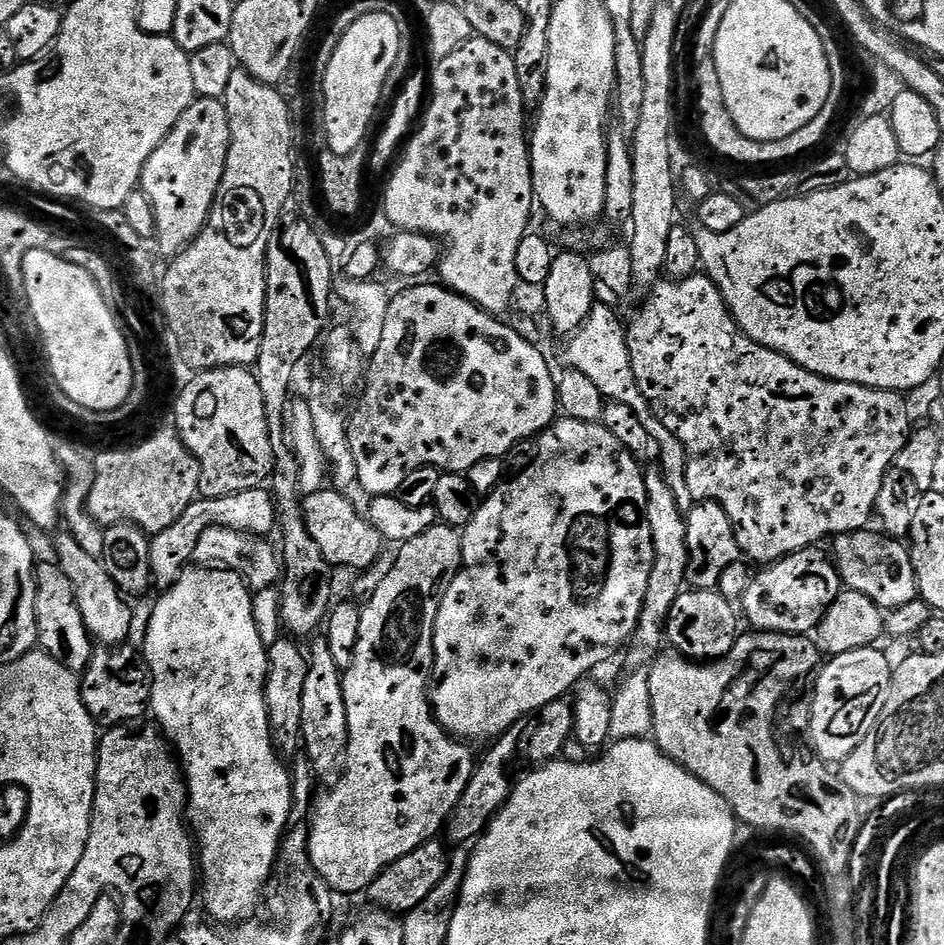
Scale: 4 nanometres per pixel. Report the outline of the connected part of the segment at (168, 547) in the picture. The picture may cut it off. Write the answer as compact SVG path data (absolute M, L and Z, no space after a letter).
M264 486L254 490L242 490L238 494L225 496L204 496L192 501L186 510L166 530L155 533L151 537L150 562L152 563L152 579L161 589L171 586L185 568L193 563L195 546L206 530L212 527L224 527L234 531L248 532L251 535L267 537L275 531L278 524L278 509L275 497Z

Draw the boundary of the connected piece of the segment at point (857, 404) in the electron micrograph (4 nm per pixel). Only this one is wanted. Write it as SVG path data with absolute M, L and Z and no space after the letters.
M697 274L695 276L686 276L683 280L673 280L671 278L661 279L659 282L652 285L650 291L647 293L648 301L640 308L640 313L633 318L632 324L627 325L626 331L628 334L628 349L630 350L630 366L634 366L634 378L638 378L638 390L642 390L642 394L647 398L649 406L658 419L661 420L663 426L673 432L674 437L684 447L684 452L687 456L687 464L684 468L686 474L685 486L687 488L687 495L691 497L693 501L699 502L702 500L713 500L718 502L726 514L730 518L730 522L734 526L736 531L736 541L740 547L741 553L749 561L757 560L757 565L767 566L769 564L775 564L776 561L781 560L783 556L788 556L791 552L797 552L803 548L810 548L819 545L819 540L827 541L829 538L835 538L841 536L843 532L859 532L869 527L868 519L873 519L876 511L876 503L878 502L878 494L882 490L882 482L886 478L888 471L892 469L892 463L898 458L898 454L902 450L902 446L908 441L910 435L910 427L908 428L908 404L903 395L899 392L887 392L881 388L867 388L861 384L847 384L841 380L827 380L825 376L819 376L814 374L810 370L806 370L802 366L798 366L790 358L786 358L781 352L775 352L770 350L766 346L756 344L745 334L738 325L736 320L732 317L732 311L726 306L726 302L722 298L722 294L718 290L718 286L713 280L710 279L707 274Z

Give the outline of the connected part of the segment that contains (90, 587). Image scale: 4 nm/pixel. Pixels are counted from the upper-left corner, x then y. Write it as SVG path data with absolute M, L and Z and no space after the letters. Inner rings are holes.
M62 530L54 544L55 559L72 582L80 612L90 635L105 647L125 645L132 632L132 612L126 604L127 599L117 586L100 558L92 557L68 530Z

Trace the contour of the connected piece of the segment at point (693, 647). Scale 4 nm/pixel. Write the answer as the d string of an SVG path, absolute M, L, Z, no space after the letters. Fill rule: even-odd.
M692 588L681 592L678 602L674 602L674 606L668 615L666 625L667 643L680 655L688 657L693 662L721 660L736 645L738 639L738 631L736 632L738 612L737 609L735 612L732 608L735 608L733 601L727 600L726 597L720 595L719 591L710 588Z

